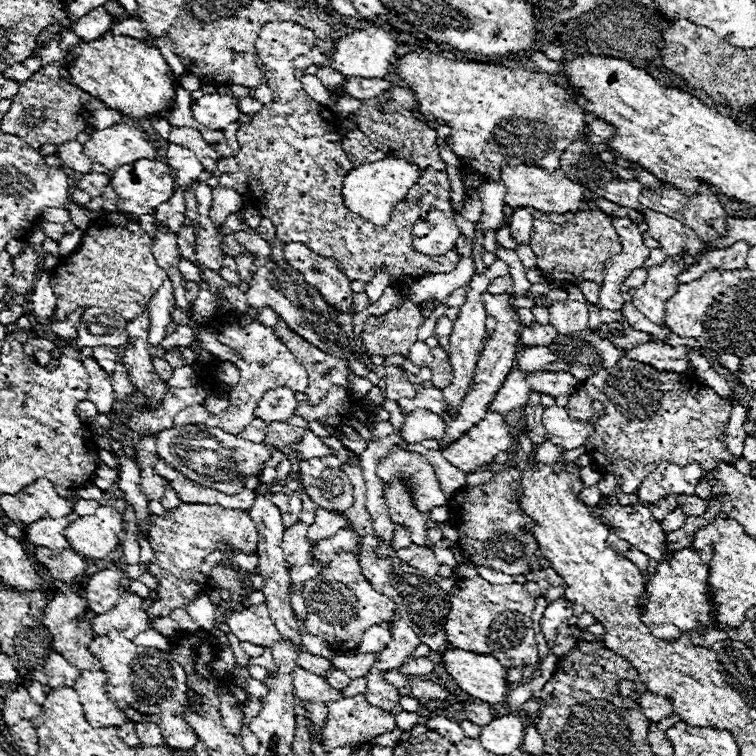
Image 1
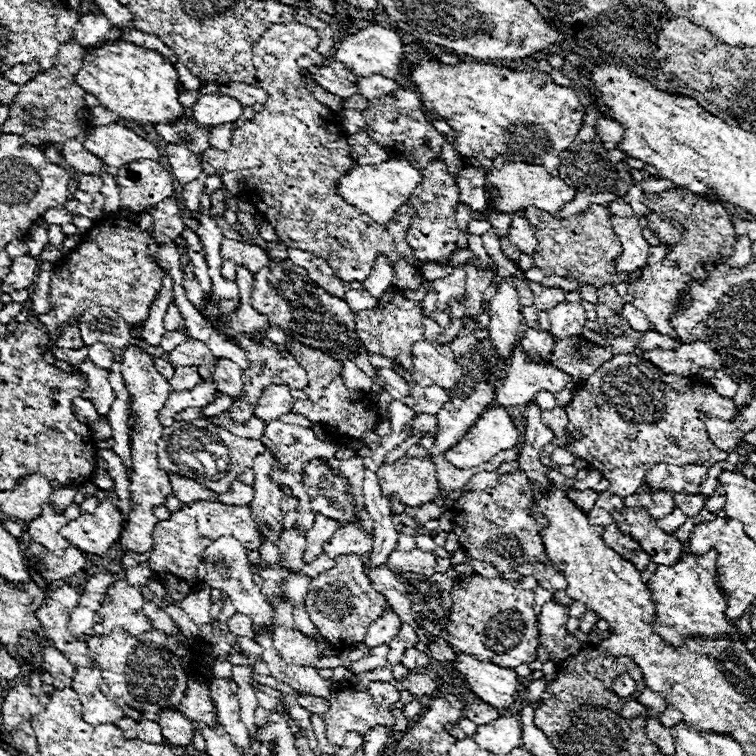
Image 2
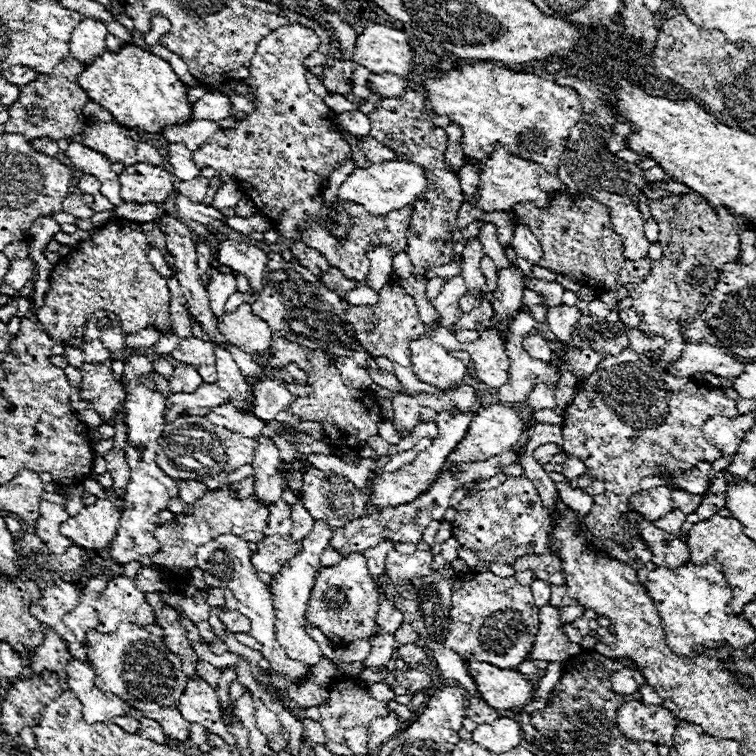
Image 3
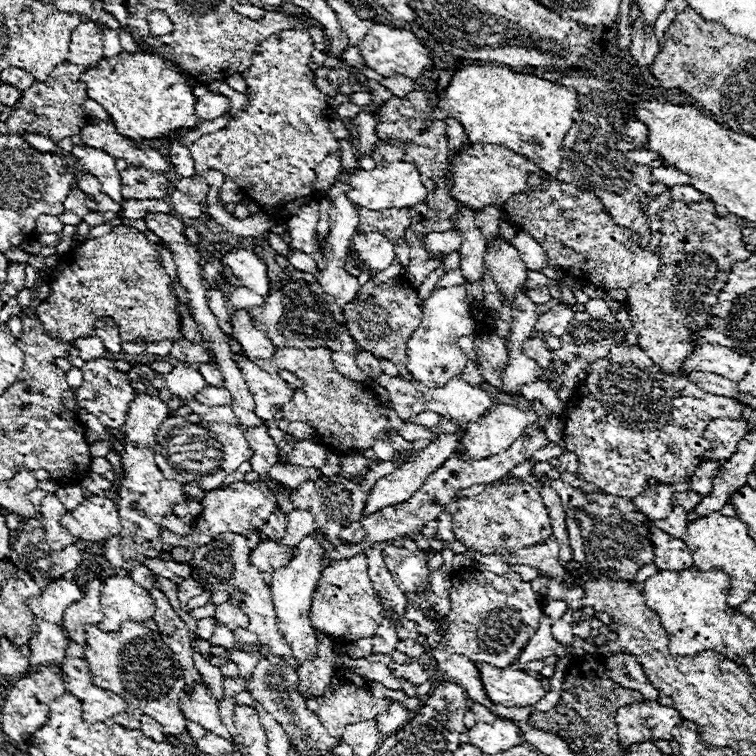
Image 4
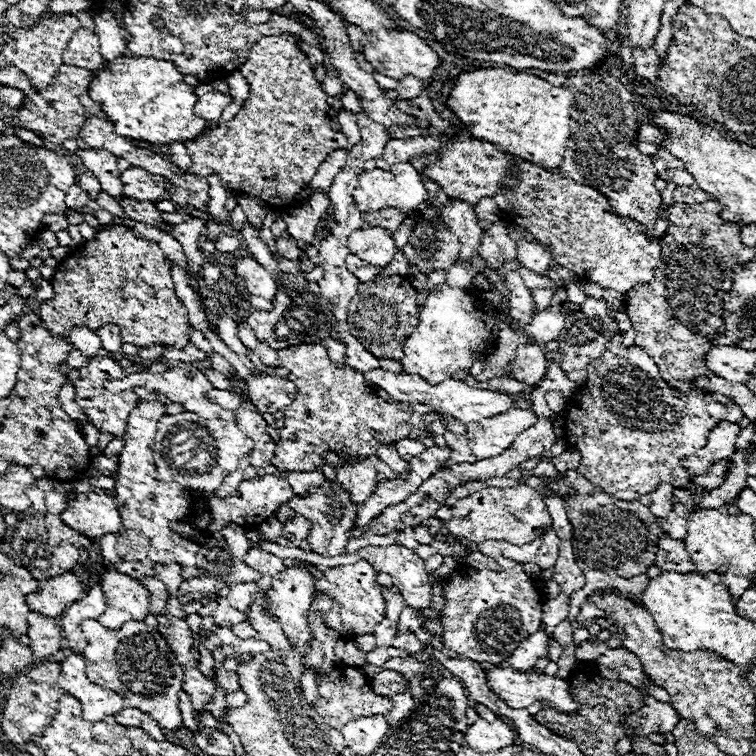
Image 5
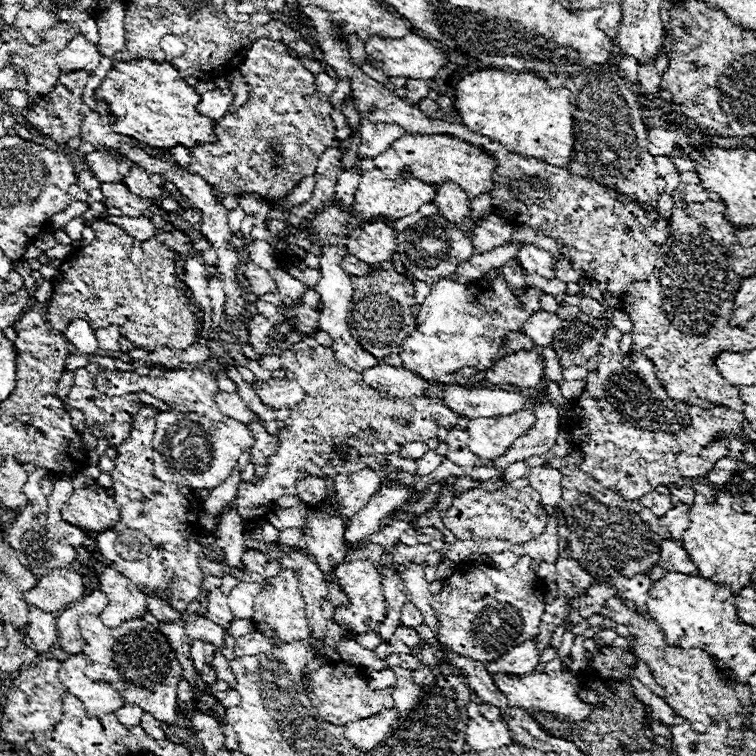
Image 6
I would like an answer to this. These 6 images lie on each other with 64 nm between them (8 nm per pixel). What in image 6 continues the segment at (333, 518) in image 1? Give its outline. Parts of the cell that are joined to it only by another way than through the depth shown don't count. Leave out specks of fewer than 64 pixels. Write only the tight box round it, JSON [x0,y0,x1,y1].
[252,570,310,644]

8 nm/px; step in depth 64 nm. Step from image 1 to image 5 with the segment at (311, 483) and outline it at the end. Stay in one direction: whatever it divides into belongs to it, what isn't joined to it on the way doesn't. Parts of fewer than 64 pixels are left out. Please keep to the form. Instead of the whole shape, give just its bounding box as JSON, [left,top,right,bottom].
[288,482,356,556]

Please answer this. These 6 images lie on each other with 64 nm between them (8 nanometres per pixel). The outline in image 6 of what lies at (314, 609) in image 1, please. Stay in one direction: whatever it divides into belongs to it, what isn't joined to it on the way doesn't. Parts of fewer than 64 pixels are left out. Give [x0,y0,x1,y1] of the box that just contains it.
[334,560,386,634]

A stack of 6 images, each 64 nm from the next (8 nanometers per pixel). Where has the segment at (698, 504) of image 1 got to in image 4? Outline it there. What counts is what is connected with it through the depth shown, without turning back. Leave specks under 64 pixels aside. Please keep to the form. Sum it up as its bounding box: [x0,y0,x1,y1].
[672,490,700,512]

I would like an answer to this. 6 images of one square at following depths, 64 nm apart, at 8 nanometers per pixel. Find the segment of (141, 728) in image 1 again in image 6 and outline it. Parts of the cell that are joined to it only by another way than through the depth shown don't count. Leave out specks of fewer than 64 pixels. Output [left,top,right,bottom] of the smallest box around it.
[140,712,166,740]

